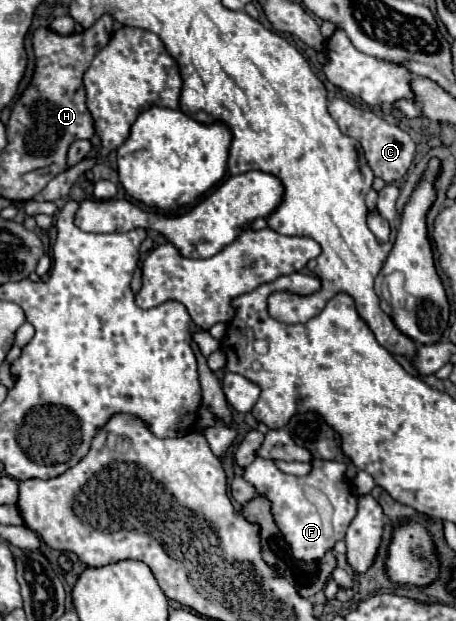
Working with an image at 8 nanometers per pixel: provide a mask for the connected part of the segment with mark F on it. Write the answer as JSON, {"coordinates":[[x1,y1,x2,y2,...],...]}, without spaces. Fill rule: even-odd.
{"coordinates":[[255,458,249,468,245,468,243,478,255,488,259,496,265,496,271,504,273,520,287,540,293,558,297,562,313,564,319,562,325,552,329,552,335,542,345,538,345,530,357,512,357,494,351,492,351,486,345,478,347,466,343,462,327,462,319,460,319,468,313,468,307,476,291,476,283,474,273,460],[307,490,321,492,321,506,307,496]]}

